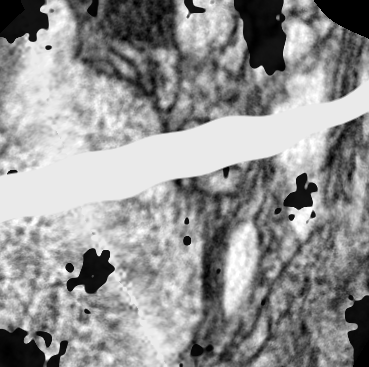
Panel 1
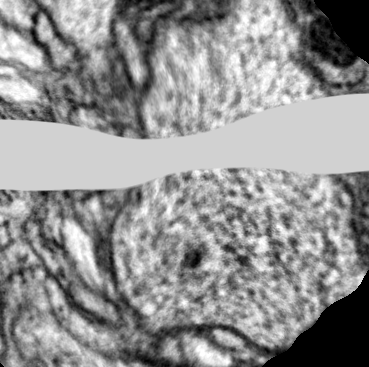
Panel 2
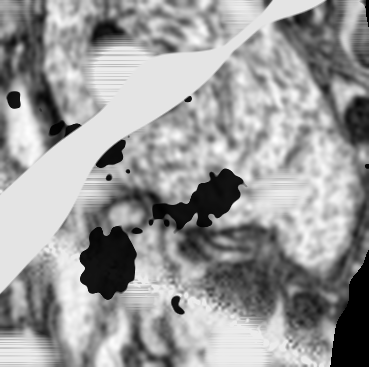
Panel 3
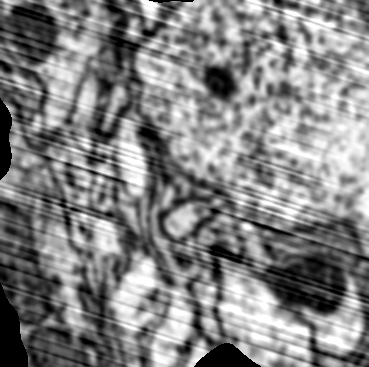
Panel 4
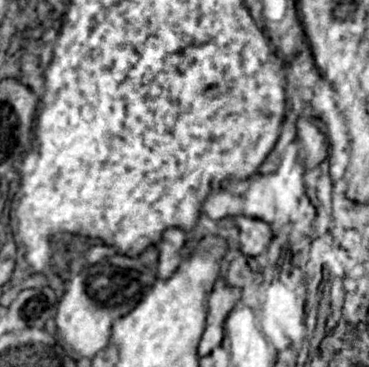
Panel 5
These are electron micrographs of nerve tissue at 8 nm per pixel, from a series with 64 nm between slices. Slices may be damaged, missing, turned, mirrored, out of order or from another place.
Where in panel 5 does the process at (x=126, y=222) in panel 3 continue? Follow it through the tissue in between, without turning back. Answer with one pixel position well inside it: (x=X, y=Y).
(x=256, y=236)

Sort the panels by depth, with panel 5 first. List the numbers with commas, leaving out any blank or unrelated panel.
5, 2, 4, 1, 3

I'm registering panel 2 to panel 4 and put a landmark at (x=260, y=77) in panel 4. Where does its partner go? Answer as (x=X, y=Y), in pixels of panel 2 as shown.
(x=228, y=228)

